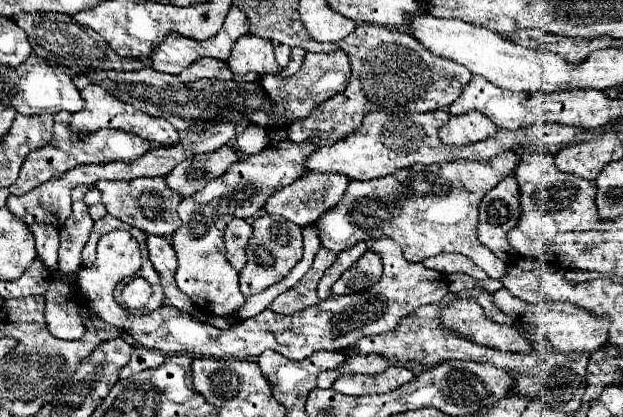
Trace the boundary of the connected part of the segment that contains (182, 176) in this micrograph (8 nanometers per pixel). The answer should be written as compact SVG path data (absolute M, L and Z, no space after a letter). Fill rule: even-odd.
M223 145L211 155L195 155L193 159L181 161L165 177L165 183L171 191L179 193L181 197L189 197L201 191L207 181L221 177L235 161L239 161L237 151L229 145Z

